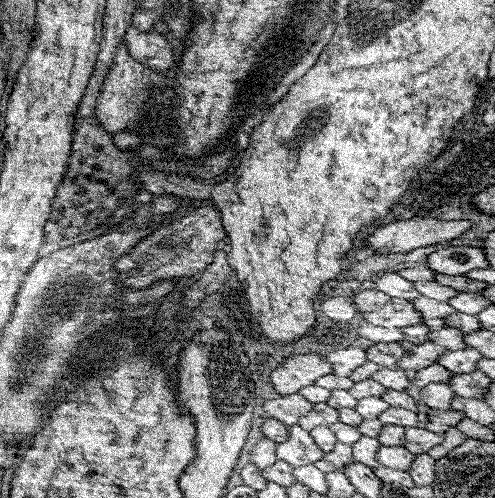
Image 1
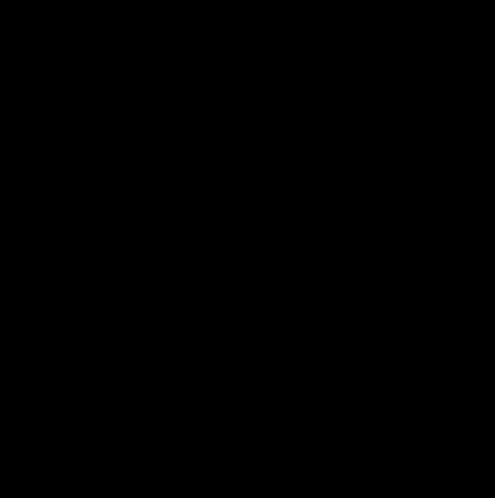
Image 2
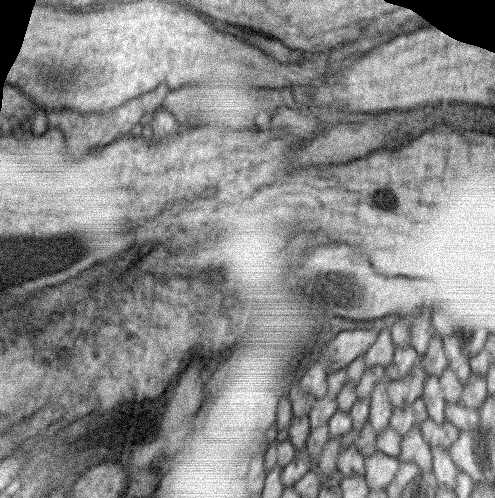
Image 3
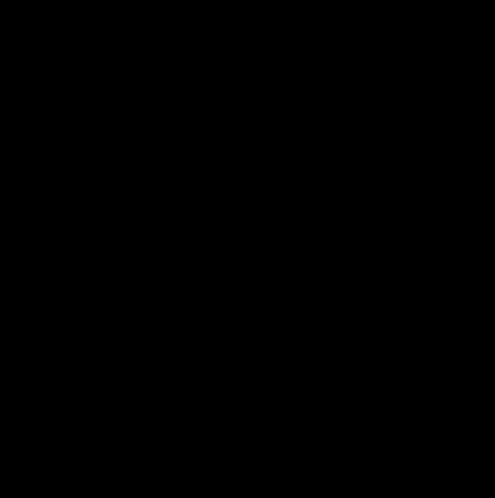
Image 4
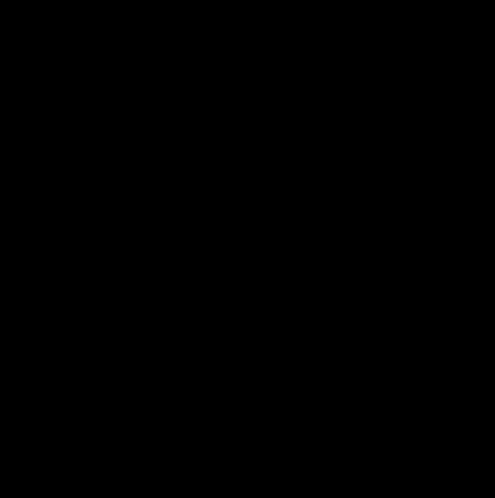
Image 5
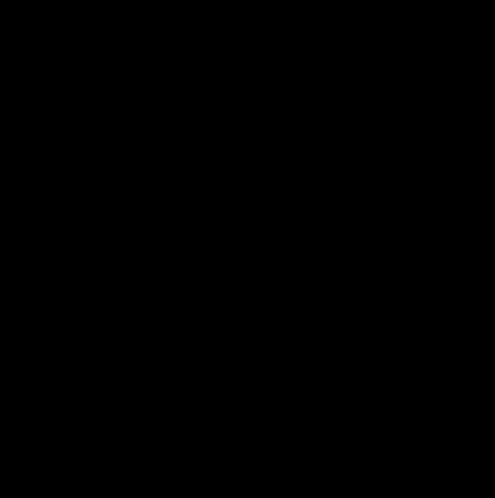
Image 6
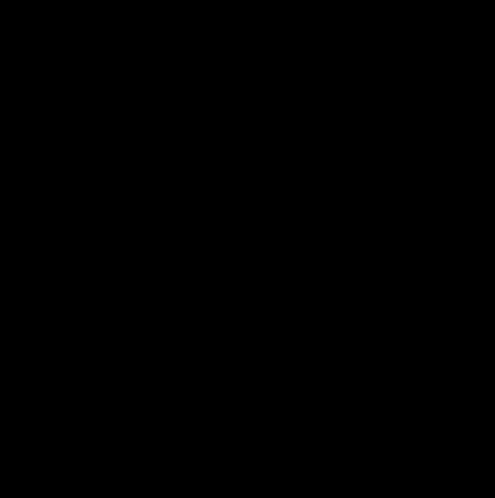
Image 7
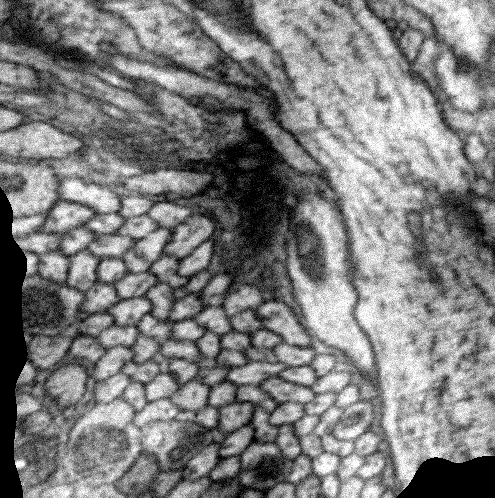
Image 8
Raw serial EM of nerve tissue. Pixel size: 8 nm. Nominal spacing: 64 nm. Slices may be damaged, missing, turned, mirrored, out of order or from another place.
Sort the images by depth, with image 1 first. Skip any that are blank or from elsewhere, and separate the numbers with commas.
1, 3, 8

